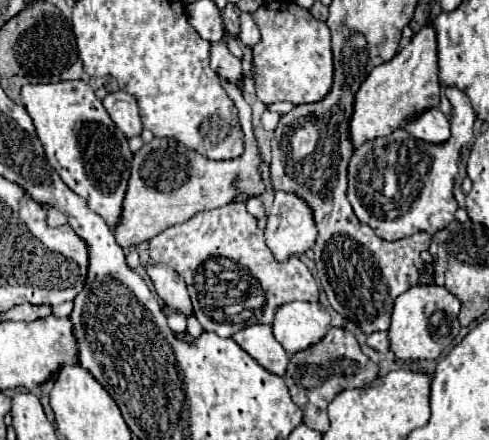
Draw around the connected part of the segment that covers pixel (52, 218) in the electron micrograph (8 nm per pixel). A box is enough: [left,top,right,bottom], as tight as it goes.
[47,207,67,227]

